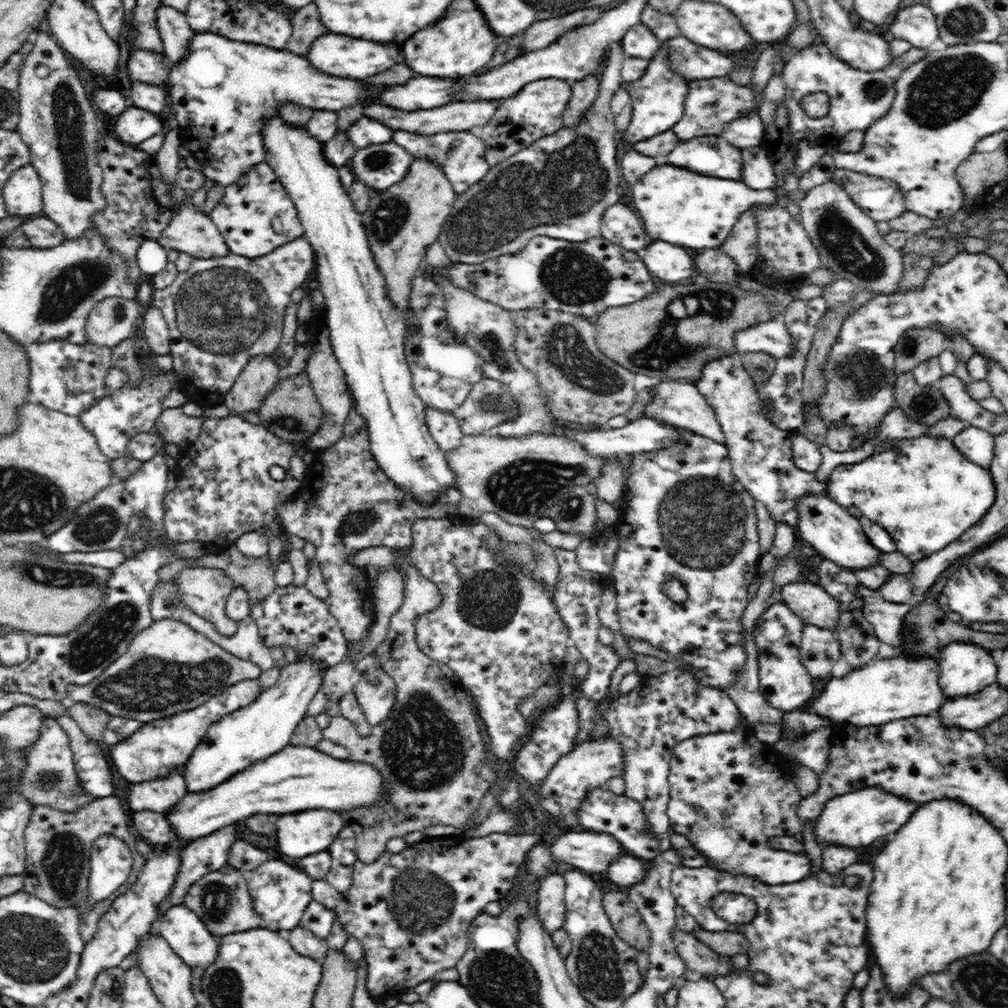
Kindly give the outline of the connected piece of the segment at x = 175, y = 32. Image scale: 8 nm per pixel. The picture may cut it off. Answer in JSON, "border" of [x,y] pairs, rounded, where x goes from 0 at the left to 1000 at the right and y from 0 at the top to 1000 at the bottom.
{"border":[[[159,6],[155,22],[162,42],[162,54],[171,64],[179,63],[179,60],[187,56],[187,48],[193,34],[184,13]]]}

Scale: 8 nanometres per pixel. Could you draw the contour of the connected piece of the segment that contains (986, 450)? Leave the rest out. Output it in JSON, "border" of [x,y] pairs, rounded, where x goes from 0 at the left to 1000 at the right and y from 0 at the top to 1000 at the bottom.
{"border":[[[958,423],[945,439],[960,453],[960,456],[976,464],[981,464],[987,448],[987,434],[978,427]]]}

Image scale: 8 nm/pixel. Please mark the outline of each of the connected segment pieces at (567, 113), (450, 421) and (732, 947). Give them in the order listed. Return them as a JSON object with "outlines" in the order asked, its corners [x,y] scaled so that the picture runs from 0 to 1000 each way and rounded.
{"outlines":[[[[582,73],[575,79],[566,80],[566,97],[559,113],[559,120],[562,126],[569,126],[575,119],[575,114],[579,113],[587,103],[591,101],[594,95],[593,76]]],[[[424,404],[421,413],[425,430],[438,448],[451,446],[455,442],[459,437],[459,430],[448,409]]],[[[692,922],[689,923],[689,930],[714,948],[725,949],[745,942],[745,937],[734,926],[702,925]]]]}

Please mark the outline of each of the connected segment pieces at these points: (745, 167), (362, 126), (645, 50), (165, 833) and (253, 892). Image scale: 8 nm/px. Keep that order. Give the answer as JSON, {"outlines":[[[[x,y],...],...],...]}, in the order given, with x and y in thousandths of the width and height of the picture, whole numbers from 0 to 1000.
{"outlines":[[[[756,146],[735,147],[735,156],[734,180],[751,189],[762,188],[769,184],[766,162]]],[[[365,115],[356,117],[345,129],[347,140],[353,147],[361,147],[370,143],[383,143],[390,141],[391,128],[385,127],[383,123],[377,123]]],[[[637,22],[624,28],[615,41],[621,56],[641,60],[645,60],[656,45],[656,40]]],[[[130,806],[129,814],[134,828],[141,829],[152,840],[175,833],[165,810],[151,806]]],[[[282,853],[261,855],[245,867],[247,888],[252,895],[253,905],[262,911],[268,923],[290,923],[297,920],[304,901],[311,893],[310,875],[313,873],[296,857],[290,859]]]]}

